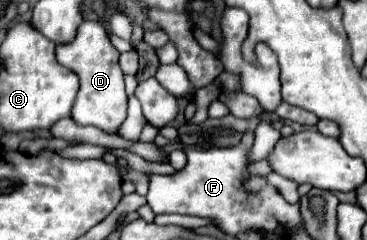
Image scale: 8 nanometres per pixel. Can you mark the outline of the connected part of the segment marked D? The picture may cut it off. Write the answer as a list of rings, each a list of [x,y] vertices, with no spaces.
[[[84,20],[78,28],[78,34],[72,42],[68,44],[58,44],[56,46],[56,58],[62,66],[74,70],[80,78],[80,90],[78,90],[78,96],[76,96],[76,102],[72,106],[72,120],[80,126],[96,126],[104,132],[116,132],[118,126],[124,122],[126,118],[126,104],[128,104],[128,96],[124,92],[124,74],[118,66],[118,50],[112,46],[110,42],[110,36],[104,28],[104,24],[100,20]]]

